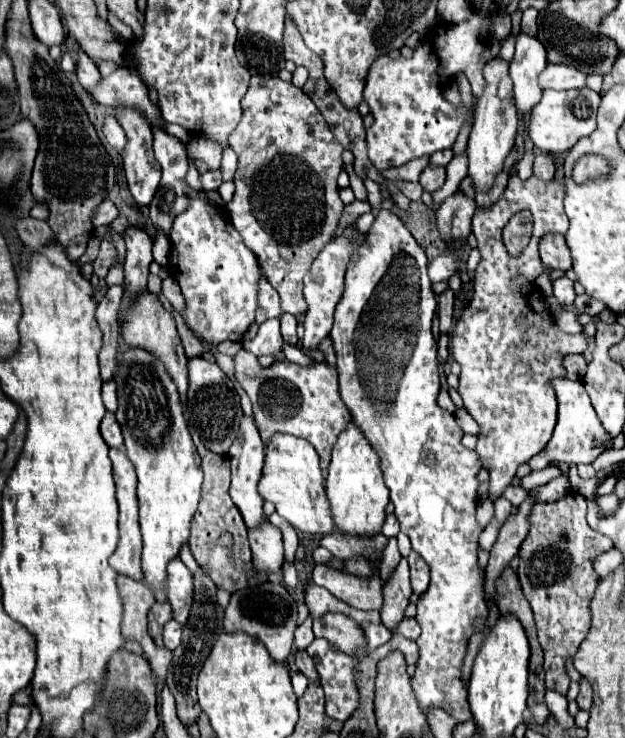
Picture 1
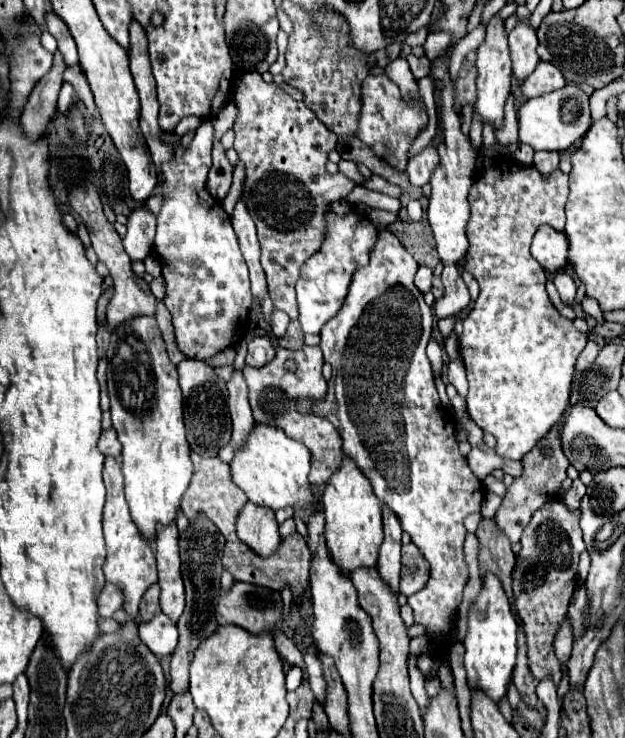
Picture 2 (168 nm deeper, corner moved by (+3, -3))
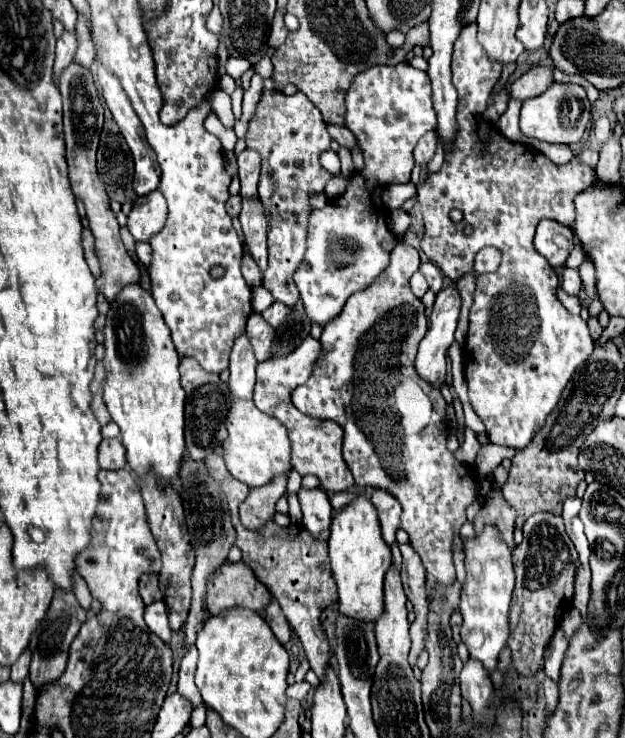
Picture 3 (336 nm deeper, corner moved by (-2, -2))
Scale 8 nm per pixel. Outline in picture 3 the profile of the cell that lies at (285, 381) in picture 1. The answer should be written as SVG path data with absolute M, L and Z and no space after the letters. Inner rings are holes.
M306 337L296 351L292 351L284 357L274 357L274 359L268 359L264 363L258 363L258 367L256 367L258 381L256 381L256 389L254 389L254 405L262 413L276 417L288 429L288 437L292 441L292 465L294 465L294 469L302 477L304 475L316 475L320 481L320 487L324 491L338 493L338 491L346 491L354 485L352 473L350 473L346 461L342 459L342 433L344 433L342 427L334 421L320 421L320 419L316 421L316 419L300 413L290 401L292 391L310 379L320 353L322 353L320 341Z

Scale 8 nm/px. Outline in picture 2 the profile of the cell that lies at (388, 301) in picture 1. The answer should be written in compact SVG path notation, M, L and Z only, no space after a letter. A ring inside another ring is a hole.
M381 230L371 252L371 262L363 270L355 272L339 314L321 330L319 346L325 362L329 362L333 368L327 396L317 402L301 400L297 406L305 414L317 414L335 424L343 440L343 454L349 456L369 478L375 496L399 516L403 530L411 536L411 542L429 562L429 582L419 592L409 596L409 606L415 612L415 622L425 624L427 634L433 636L437 648L441 648L443 638L447 638L455 624L455 612L461 604L463 588L469 578L463 558L463 540L467 534L463 520L465 516L481 510L485 488L483 482L471 472L467 458L459 454L459 446L455 442L455 418L445 412L439 402L431 364L425 354L433 326L433 312L413 284L417 268L417 262L401 246L397 236L389 230Z

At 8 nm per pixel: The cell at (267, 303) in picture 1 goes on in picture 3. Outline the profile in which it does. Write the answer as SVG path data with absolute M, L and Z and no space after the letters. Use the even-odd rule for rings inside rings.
M244 149L238 155L238 175L240 175L240 197L252 199L258 197L258 175L260 175L260 155L256 151Z

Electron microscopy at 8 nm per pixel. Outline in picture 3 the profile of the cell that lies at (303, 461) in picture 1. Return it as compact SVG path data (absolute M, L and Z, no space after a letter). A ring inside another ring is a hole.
M234 401L230 413L226 417L228 439L224 441L224 461L232 477L246 483L248 487L264 487L268 481L278 477L280 473L290 477L292 473L292 447L288 441L288 433L280 421L270 415L264 415L256 409L252 401Z

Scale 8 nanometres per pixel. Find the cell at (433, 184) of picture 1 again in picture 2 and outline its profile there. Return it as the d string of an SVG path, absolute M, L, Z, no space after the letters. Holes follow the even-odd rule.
M429 144L427 148L423 148L415 156L411 156L409 164L407 164L407 174L409 174L411 184L419 186L419 188L423 184L427 184L437 164L439 164L439 156L437 156L437 148L433 144Z

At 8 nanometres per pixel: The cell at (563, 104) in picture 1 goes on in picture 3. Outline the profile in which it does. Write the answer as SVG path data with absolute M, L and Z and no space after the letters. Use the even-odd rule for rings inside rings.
M554 83L546 93L526 99L520 111L520 131L528 139L538 139L546 143L564 143L572 145L578 143L590 123L590 101L586 91L576 85Z

